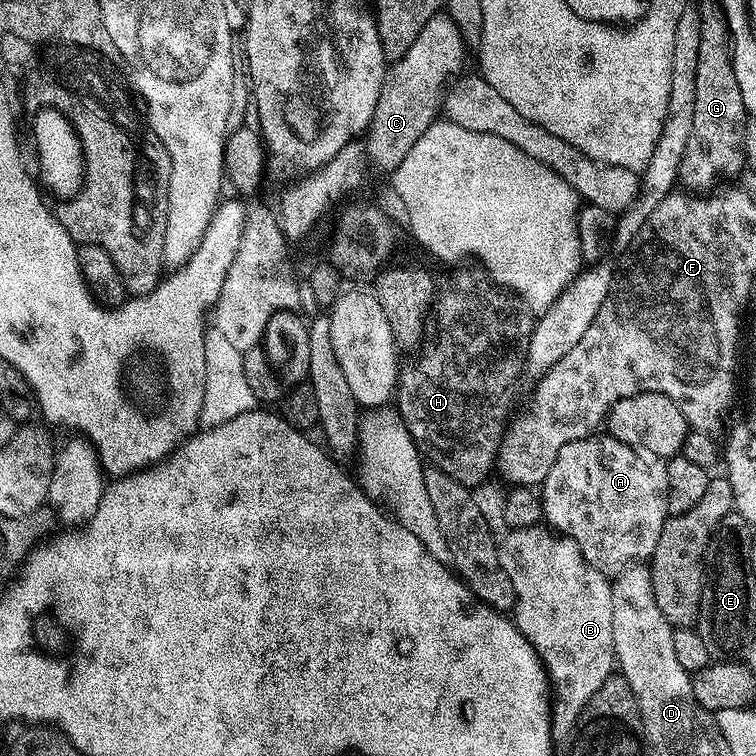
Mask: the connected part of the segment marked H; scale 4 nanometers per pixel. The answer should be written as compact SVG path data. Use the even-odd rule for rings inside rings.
M472 267L458 269L448 285L439 289L434 301L436 333L432 345L413 364L405 363L399 369L394 408L406 430L410 430L416 447L427 459L428 456L432 459L431 463L458 483L476 490L498 464L500 444L513 415L516 383L525 375L524 357L528 355L534 312L521 296L494 283L483 268Z

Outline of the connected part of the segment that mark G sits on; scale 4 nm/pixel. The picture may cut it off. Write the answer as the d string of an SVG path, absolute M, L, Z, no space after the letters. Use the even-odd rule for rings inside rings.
M716 2L701 7L699 13L700 46L698 87L694 90L694 126L690 130L690 142L686 142L686 154L682 154L679 183L693 193L707 194L721 182L731 181L745 171L746 113L742 90L738 90L738 78L734 78L728 21L724 19L723 11Z

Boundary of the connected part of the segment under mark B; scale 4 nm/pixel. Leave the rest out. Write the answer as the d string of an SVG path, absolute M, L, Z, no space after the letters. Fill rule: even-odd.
M547 526L534 528L515 528L507 533L505 540L499 541L502 570L512 579L516 607L514 623L516 629L527 638L540 655L540 661L548 672L551 691L555 703L560 703L564 712L557 711L554 716L557 725L571 725L573 714L581 710L598 694L598 686L613 675L616 655L614 654L614 598L612 580L603 572L582 558L578 546L569 536L563 535Z

